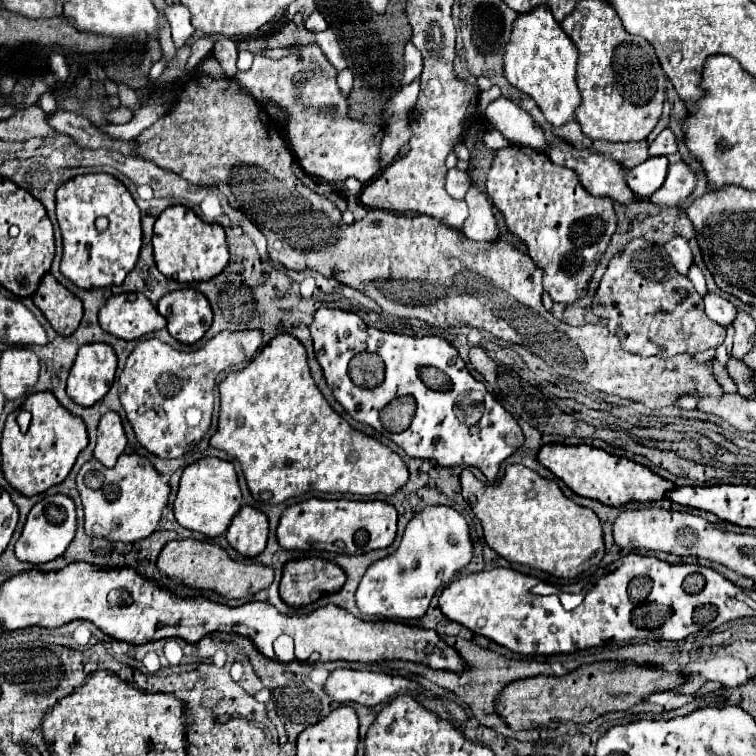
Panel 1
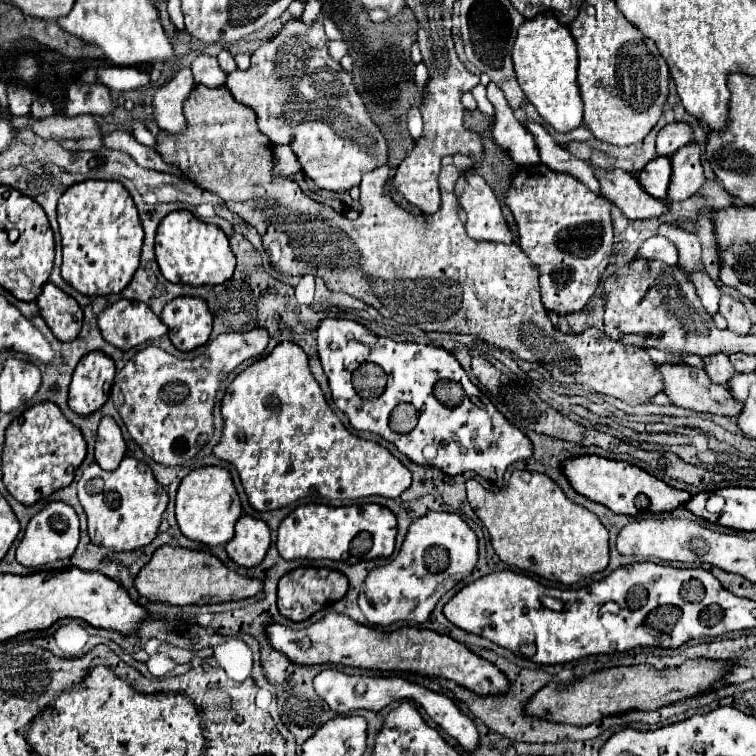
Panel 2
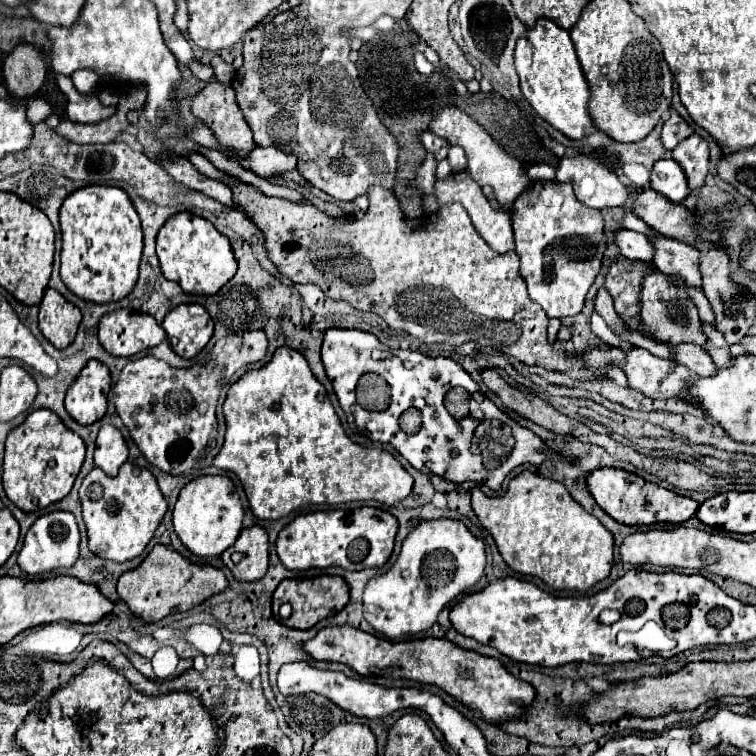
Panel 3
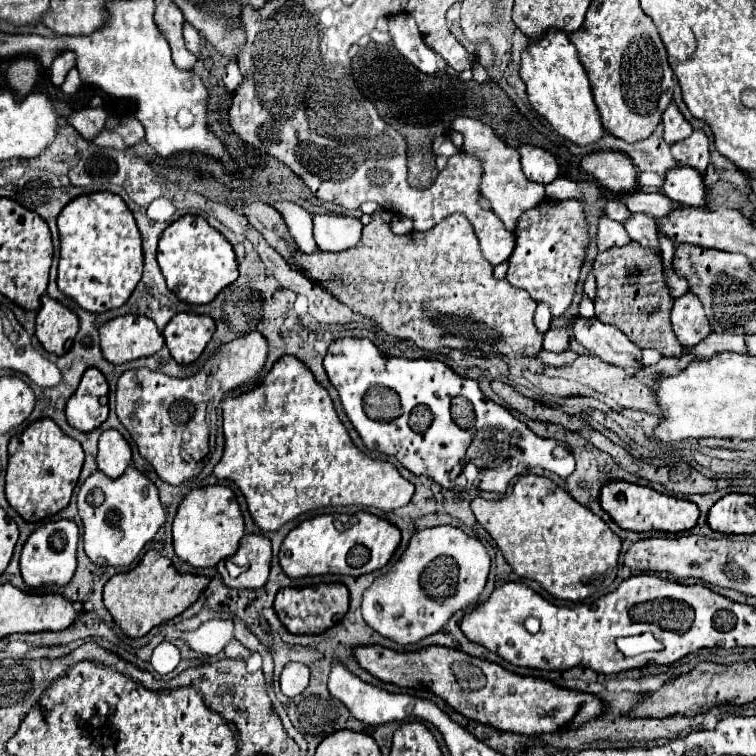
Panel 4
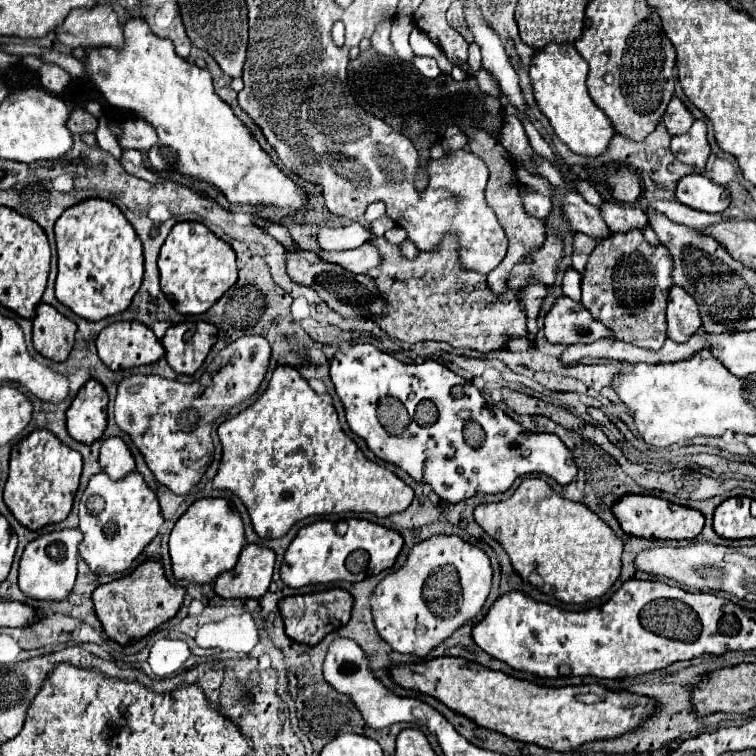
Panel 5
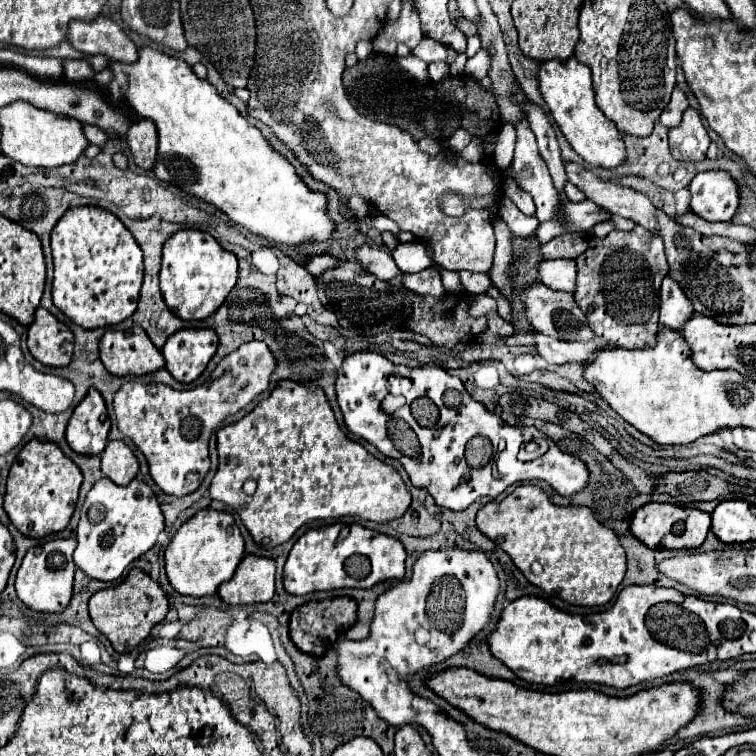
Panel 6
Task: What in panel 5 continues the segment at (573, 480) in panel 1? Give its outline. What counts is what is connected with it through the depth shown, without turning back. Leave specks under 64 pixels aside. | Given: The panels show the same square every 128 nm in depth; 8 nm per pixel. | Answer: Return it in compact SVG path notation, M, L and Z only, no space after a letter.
M628 494L622 496L614 506L612 512L616 520L620 522L622 530L626 534L638 536L638 538L656 538L656 540L692 540L700 534L704 526L702 512L694 508L686 508L680 504L672 504L668 500L646 496L646 494Z

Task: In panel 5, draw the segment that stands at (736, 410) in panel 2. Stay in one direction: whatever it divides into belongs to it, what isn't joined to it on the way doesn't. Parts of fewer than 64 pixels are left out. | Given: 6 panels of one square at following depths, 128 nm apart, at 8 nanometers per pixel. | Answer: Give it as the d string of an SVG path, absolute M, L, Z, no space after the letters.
M558 298L556 306L546 314L544 334L554 344L592 344L600 338L616 340L604 324L592 318L582 304L570 298Z

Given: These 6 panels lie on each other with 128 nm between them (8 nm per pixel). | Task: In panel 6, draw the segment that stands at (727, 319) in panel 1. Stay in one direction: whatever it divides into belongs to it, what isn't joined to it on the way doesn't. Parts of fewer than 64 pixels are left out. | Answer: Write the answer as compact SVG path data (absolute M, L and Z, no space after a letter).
M562 194L562 200L564 200L564 214L560 214L556 220L550 220L538 226L538 240L542 244L552 240L558 234L588 232L594 224L612 220L612 214L602 210L598 204L592 204L592 200L574 204L564 194Z

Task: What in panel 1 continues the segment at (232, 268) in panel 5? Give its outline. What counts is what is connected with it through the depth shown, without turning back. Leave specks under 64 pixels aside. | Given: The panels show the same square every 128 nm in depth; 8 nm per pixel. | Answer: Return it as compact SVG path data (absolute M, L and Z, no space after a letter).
M170 206L154 224L154 262L158 270L176 282L202 282L220 274L230 260L224 228L220 224L208 224L200 220L192 208Z

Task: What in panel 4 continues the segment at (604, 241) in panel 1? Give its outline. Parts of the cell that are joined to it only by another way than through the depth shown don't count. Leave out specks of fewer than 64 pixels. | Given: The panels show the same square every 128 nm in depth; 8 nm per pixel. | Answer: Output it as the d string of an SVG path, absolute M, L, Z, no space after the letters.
M548 200L520 216L516 226L516 248L508 260L508 282L530 294L536 302L546 302L552 316L562 316L574 298L590 238L586 212L578 200Z

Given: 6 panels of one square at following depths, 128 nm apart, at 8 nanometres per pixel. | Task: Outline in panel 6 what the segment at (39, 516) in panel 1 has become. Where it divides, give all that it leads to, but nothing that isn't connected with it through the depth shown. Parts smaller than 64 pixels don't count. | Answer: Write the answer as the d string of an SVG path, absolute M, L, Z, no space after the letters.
M54 538L26 552L24 562L16 574L16 594L28 608L36 612L62 612L70 604L76 570L76 564L72 560L74 548L76 538Z

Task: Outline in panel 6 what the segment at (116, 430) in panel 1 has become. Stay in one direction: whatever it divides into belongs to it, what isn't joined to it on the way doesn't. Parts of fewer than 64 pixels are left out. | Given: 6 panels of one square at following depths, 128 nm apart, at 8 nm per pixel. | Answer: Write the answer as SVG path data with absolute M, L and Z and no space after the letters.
M122 440L106 444L102 452L102 474L118 486L126 486L136 478L138 460Z

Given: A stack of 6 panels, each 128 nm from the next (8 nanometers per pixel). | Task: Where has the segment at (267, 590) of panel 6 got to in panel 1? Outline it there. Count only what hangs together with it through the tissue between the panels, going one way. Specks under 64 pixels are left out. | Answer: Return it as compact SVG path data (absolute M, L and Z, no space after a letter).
M242 506L238 514L232 518L226 538L230 546L240 552L242 556L258 556L266 548L266 538L268 538L268 518L264 512L252 508L252 506Z

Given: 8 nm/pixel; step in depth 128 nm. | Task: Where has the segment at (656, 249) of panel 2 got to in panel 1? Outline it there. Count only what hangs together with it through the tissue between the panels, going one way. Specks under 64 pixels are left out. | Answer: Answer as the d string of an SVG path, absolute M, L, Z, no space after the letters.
M680 236L672 238L666 242L666 250L672 258L672 264L676 268L676 272L684 272L684 276L688 276L688 270L692 266L692 252L688 248L688 242Z

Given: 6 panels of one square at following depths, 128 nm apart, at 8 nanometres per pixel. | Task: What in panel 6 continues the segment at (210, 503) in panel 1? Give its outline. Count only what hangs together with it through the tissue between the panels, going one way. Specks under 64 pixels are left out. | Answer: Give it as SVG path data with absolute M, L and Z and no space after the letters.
M198 510L172 536L166 548L166 574L174 590L184 596L216 594L224 580L230 580L244 556L244 538L234 516L218 510Z

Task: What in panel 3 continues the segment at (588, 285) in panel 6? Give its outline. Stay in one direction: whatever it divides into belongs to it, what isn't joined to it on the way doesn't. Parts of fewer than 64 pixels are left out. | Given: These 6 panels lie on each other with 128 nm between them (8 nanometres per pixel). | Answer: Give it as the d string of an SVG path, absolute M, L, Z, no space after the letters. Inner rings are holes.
M618 258L606 276L606 290L614 298L614 308L626 318L636 318L642 278L654 270L654 264L644 264L628 258ZM678 344L678 346L670 346L676 354L676 362L684 364L692 370L692 374L696 376L712 376L718 372L712 356L708 356L706 350L702 350L700 346L694 344Z

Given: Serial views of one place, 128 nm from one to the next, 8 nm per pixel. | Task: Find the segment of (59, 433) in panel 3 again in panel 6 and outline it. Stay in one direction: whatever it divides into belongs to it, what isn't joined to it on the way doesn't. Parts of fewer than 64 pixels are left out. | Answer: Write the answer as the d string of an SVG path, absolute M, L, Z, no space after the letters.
M32 438L20 450L10 468L8 488L4 496L4 510L10 516L12 524L24 536L44 538L68 526L78 500L80 484L82 484L80 468L72 460L68 460L56 444Z

